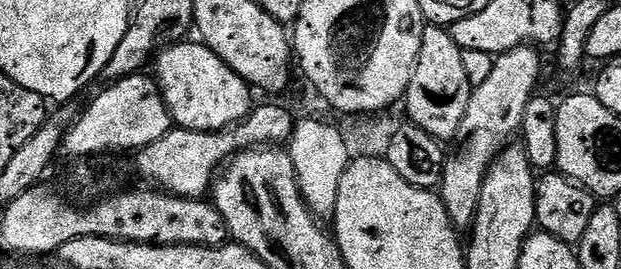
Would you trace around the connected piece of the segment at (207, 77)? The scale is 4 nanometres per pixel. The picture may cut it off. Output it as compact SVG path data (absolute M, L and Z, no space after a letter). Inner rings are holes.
M194 42L173 44L161 49L157 60L155 79L169 107L172 123L179 128L199 130L200 132L221 132L245 119L255 107L251 85L223 58L216 56L207 45ZM250 92L250 93L249 93Z

